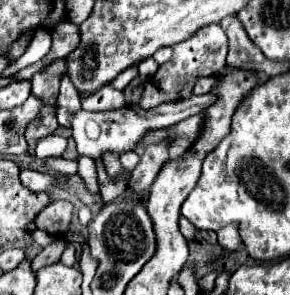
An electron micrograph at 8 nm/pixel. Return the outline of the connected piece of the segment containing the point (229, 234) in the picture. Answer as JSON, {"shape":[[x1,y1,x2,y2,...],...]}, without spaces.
{"shape":[[227,225,219,231,219,245,227,251,237,251,241,247,241,239,237,235,237,227,235,225]]}

